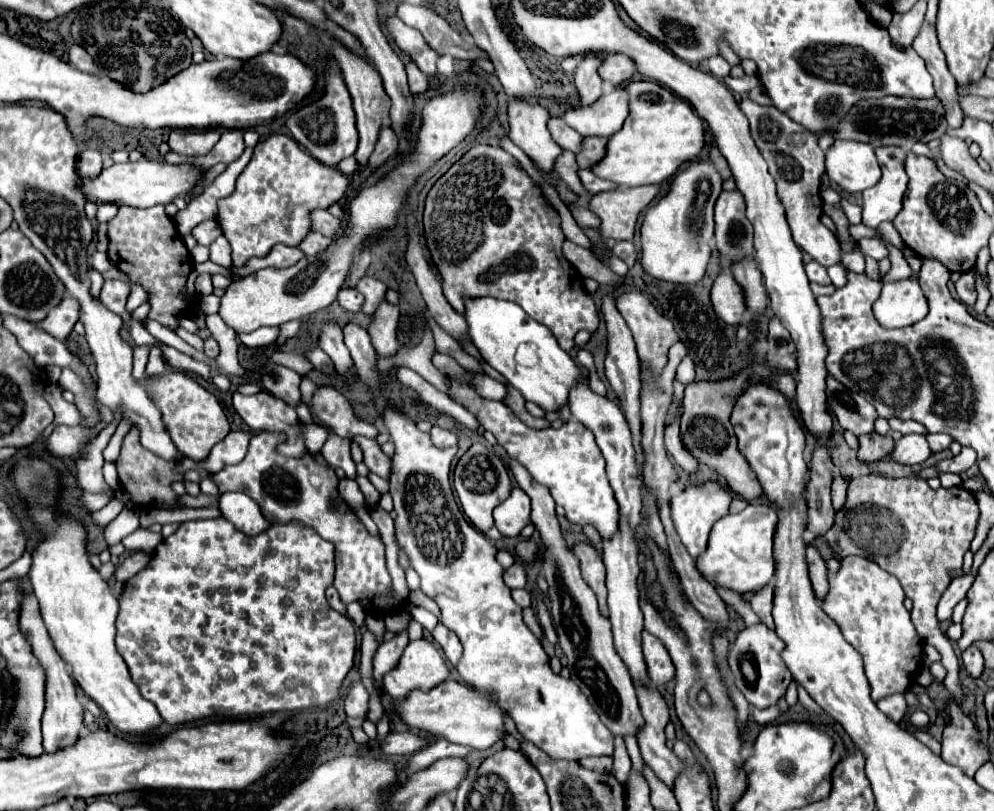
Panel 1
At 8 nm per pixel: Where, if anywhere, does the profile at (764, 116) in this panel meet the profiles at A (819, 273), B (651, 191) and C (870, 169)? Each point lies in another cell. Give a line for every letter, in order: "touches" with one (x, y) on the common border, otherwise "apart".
A: touches (819, 263)
B: apart
C: touches (824, 162)

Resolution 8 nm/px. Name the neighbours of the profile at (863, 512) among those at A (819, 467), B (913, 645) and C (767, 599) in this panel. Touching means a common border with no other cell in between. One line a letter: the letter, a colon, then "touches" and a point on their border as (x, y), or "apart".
A: touches (833, 523)
B: touches (881, 568)
C: apart

